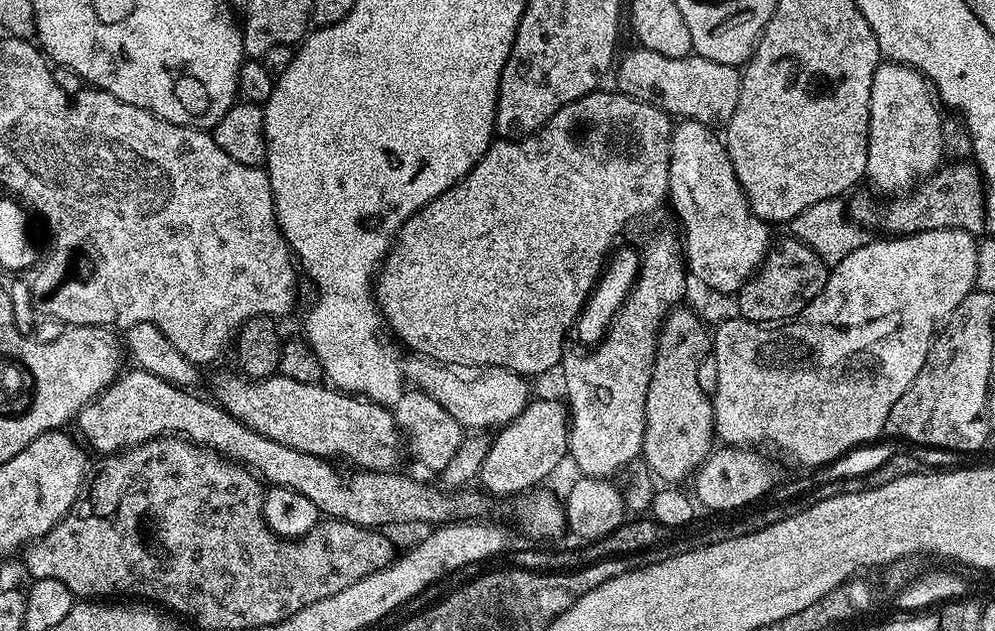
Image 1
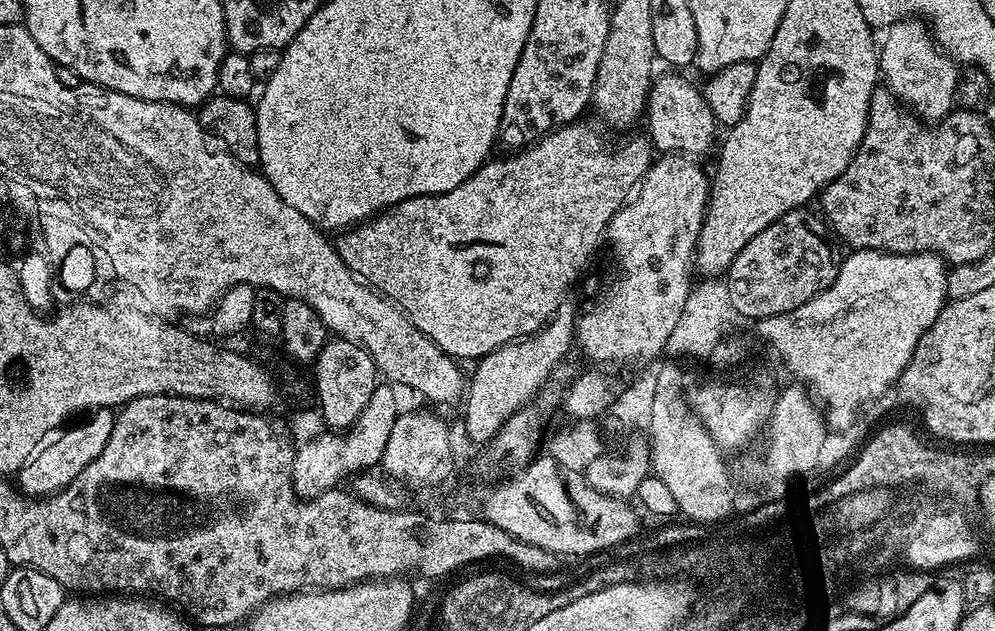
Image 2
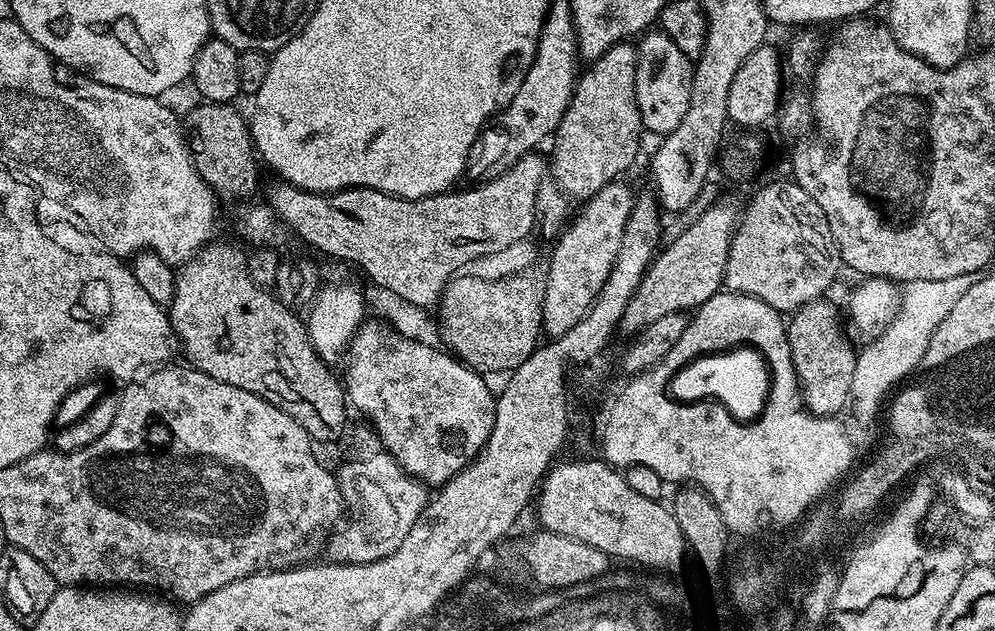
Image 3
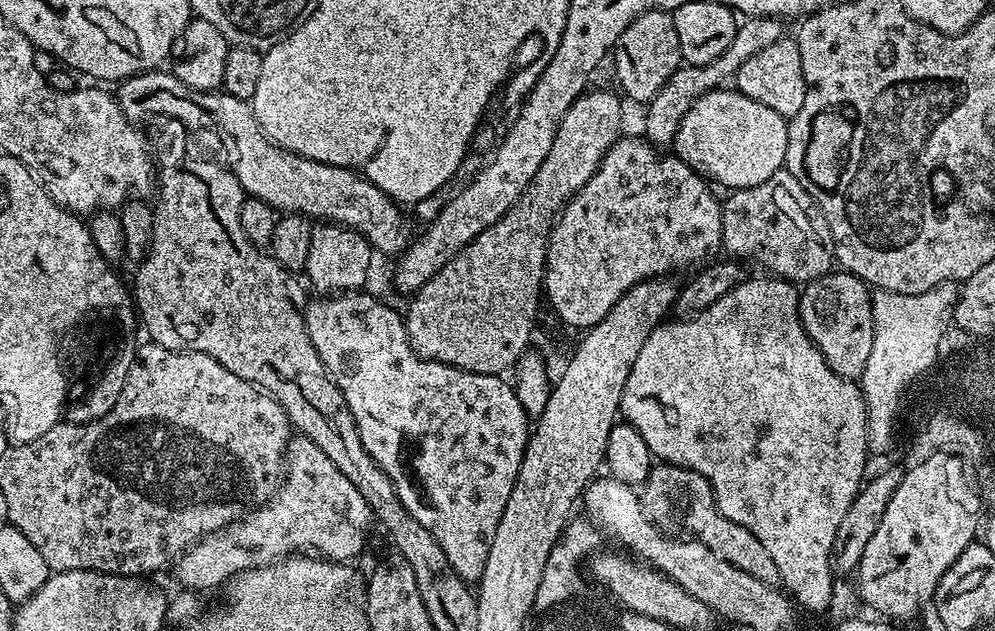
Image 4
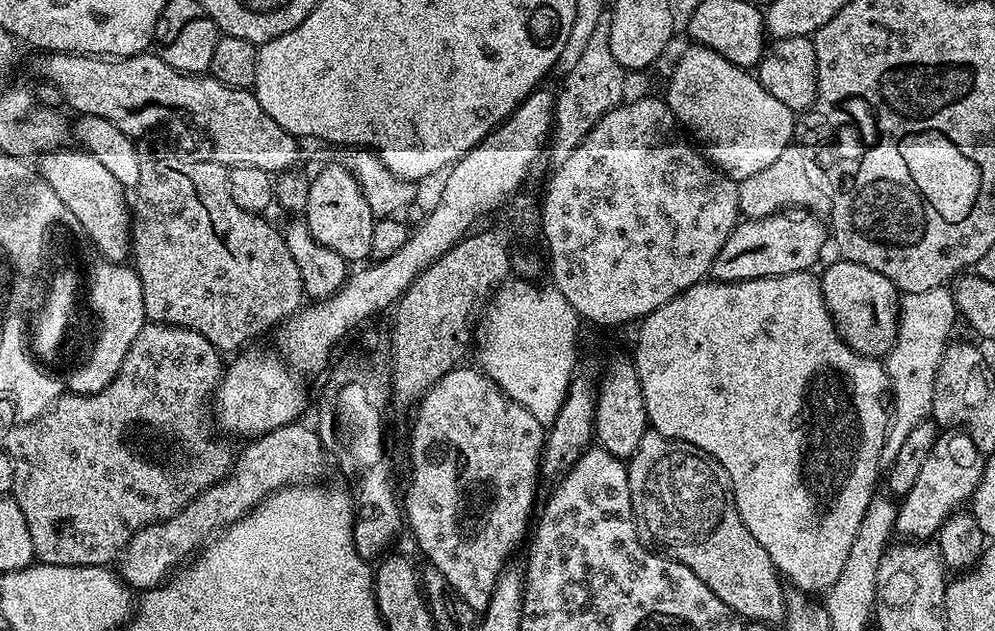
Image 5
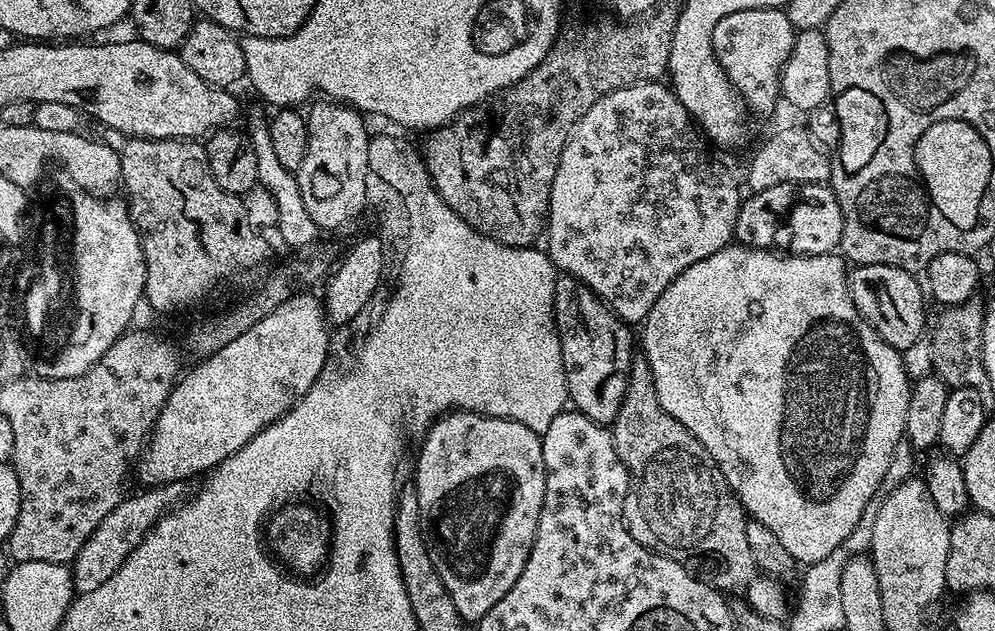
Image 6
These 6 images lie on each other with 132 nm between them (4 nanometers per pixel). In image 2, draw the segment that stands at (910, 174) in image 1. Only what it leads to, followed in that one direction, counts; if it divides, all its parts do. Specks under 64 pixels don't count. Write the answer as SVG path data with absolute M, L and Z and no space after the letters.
M919 18L889 24L883 36L884 44L882 40L878 59L880 76L888 91L893 92L896 99L919 116L921 121L943 120L953 111L956 103L956 83L960 77L956 61L938 47L933 33Z

